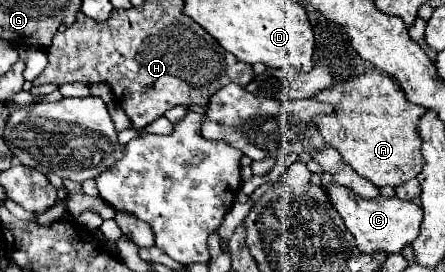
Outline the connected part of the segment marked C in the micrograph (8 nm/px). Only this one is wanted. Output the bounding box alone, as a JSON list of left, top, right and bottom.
[326,182,422,254]

